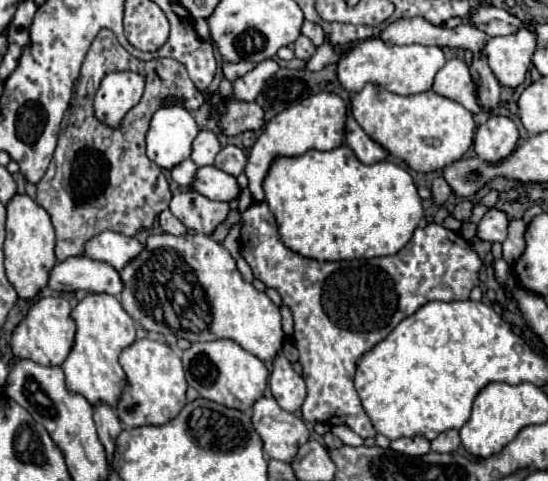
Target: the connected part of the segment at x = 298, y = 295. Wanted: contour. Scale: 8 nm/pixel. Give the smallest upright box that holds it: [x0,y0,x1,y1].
[241,202,479,438]

